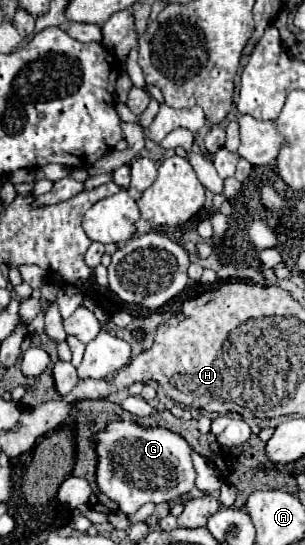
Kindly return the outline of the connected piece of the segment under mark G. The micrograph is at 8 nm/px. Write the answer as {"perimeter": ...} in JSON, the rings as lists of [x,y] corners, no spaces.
{"perimeter":[[[115,421],[105,427],[103,433],[95,435],[97,451],[99,451],[99,467],[97,467],[97,485],[99,489],[115,503],[125,515],[133,515],[145,503],[163,503],[175,497],[187,495],[195,487],[195,469],[191,459],[191,447],[181,437],[167,429],[151,429],[141,427],[133,421]]]}

